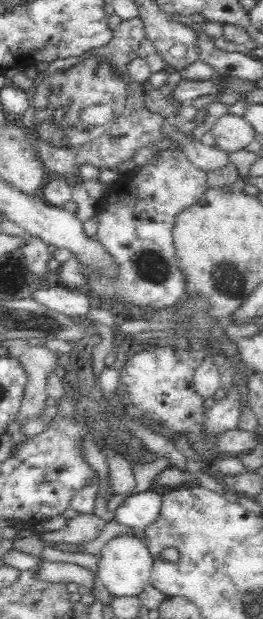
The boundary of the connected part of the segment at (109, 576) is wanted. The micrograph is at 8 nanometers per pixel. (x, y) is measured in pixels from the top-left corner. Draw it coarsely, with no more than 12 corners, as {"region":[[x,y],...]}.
{"region":[[134,535],[104,545],[97,576],[114,597],[151,585],[154,558]]}

